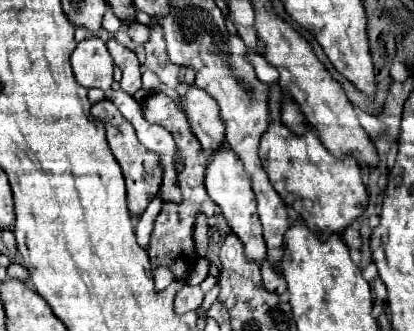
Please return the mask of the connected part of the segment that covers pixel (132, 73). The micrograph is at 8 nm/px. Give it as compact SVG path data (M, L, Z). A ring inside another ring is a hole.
M113 36L107 40L109 54L113 56L115 64L121 68L123 78L121 78L121 90L133 96L137 90L141 90L141 62L135 52L119 44Z

